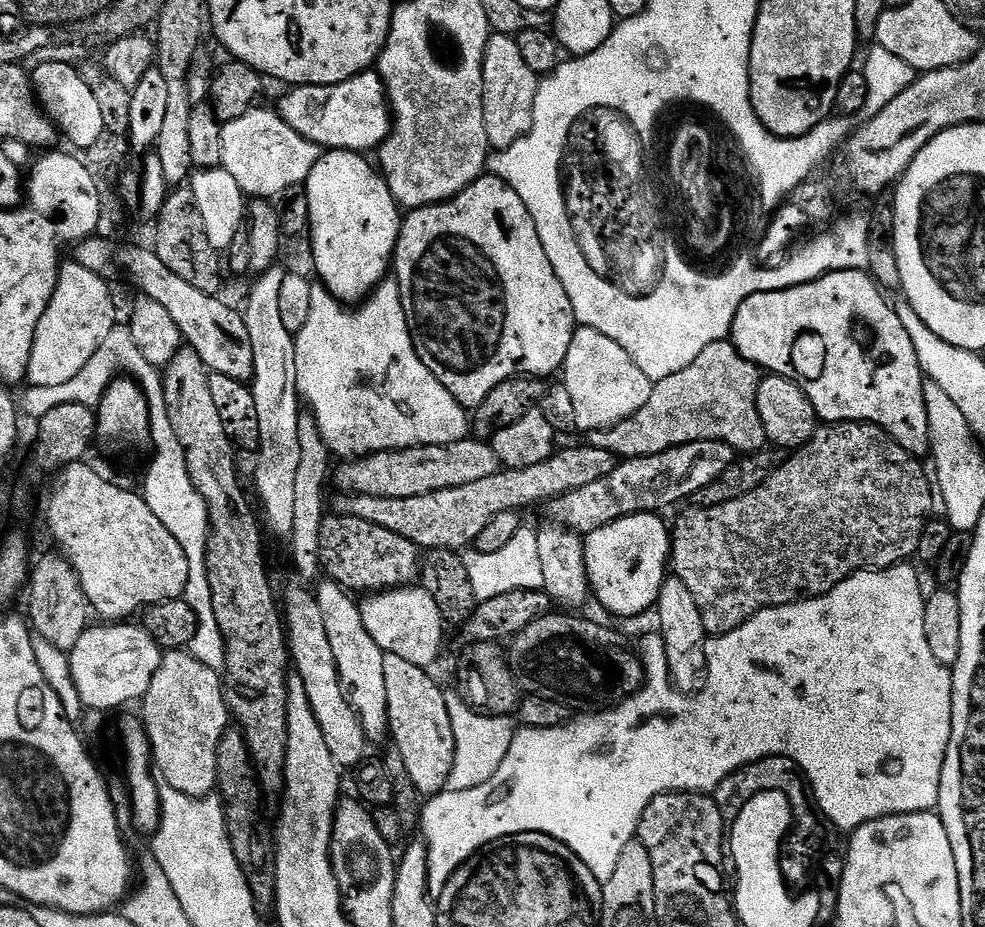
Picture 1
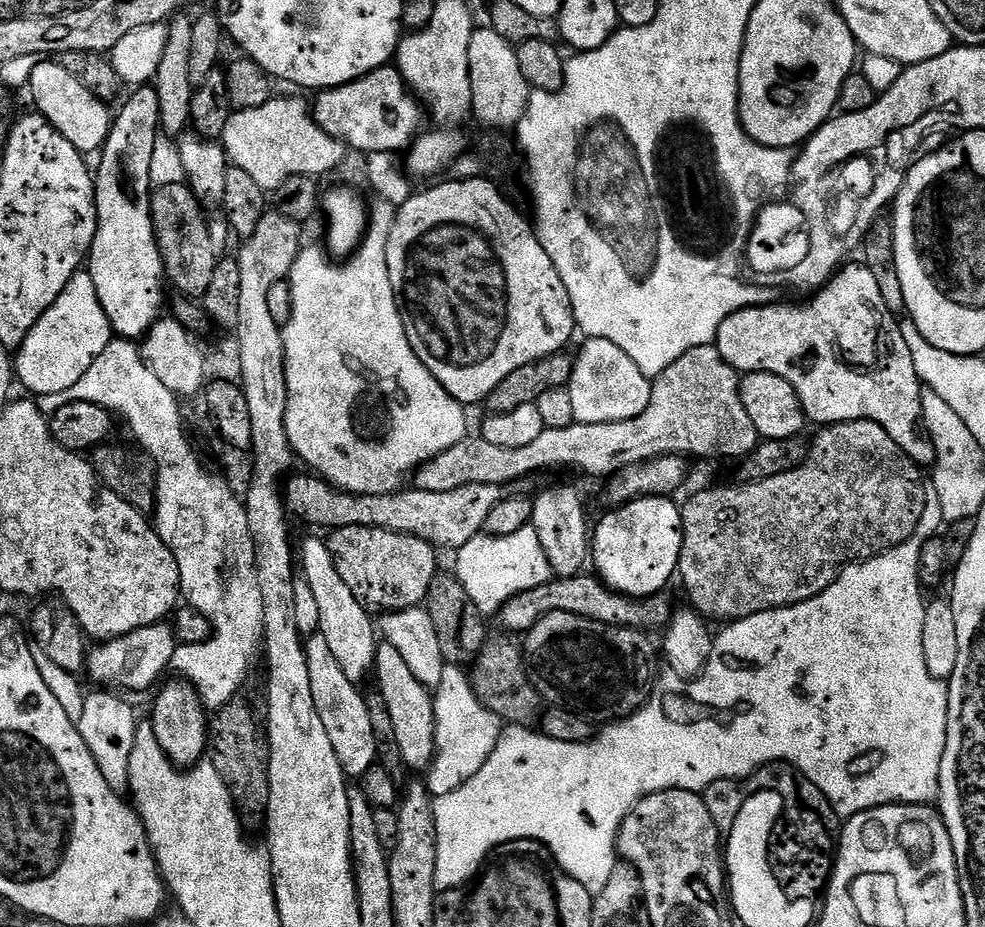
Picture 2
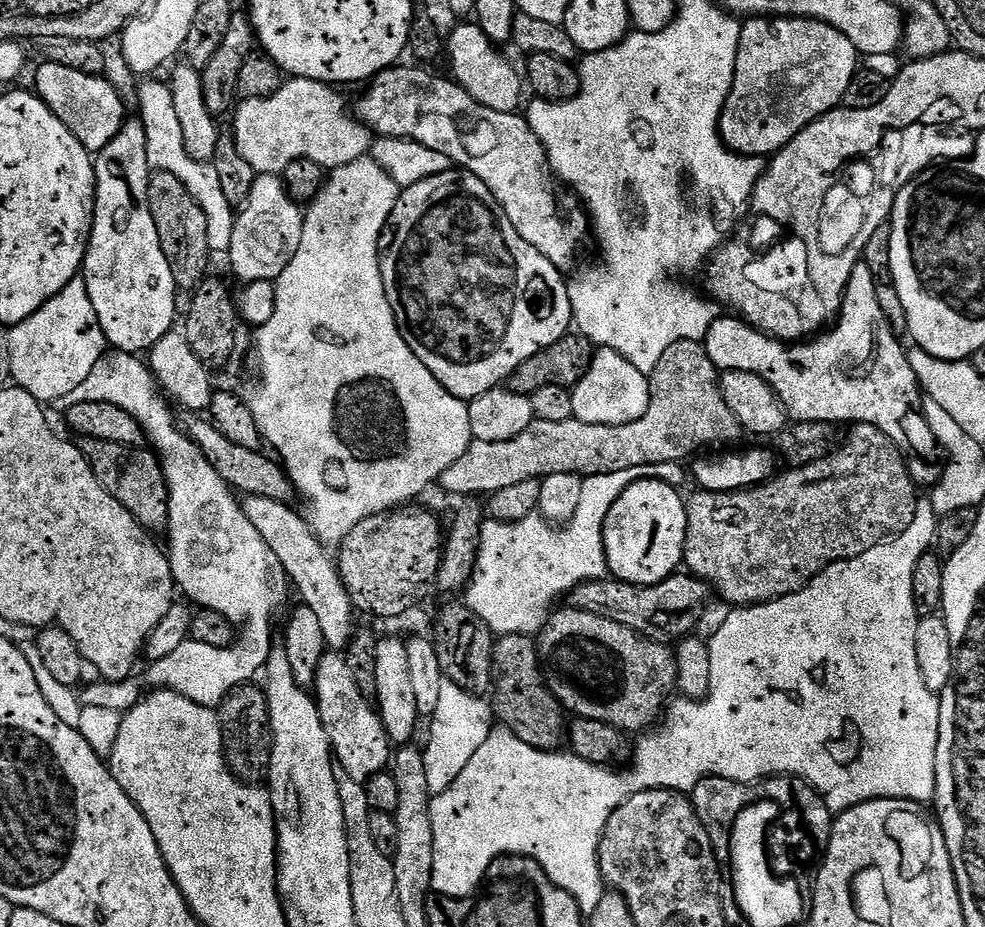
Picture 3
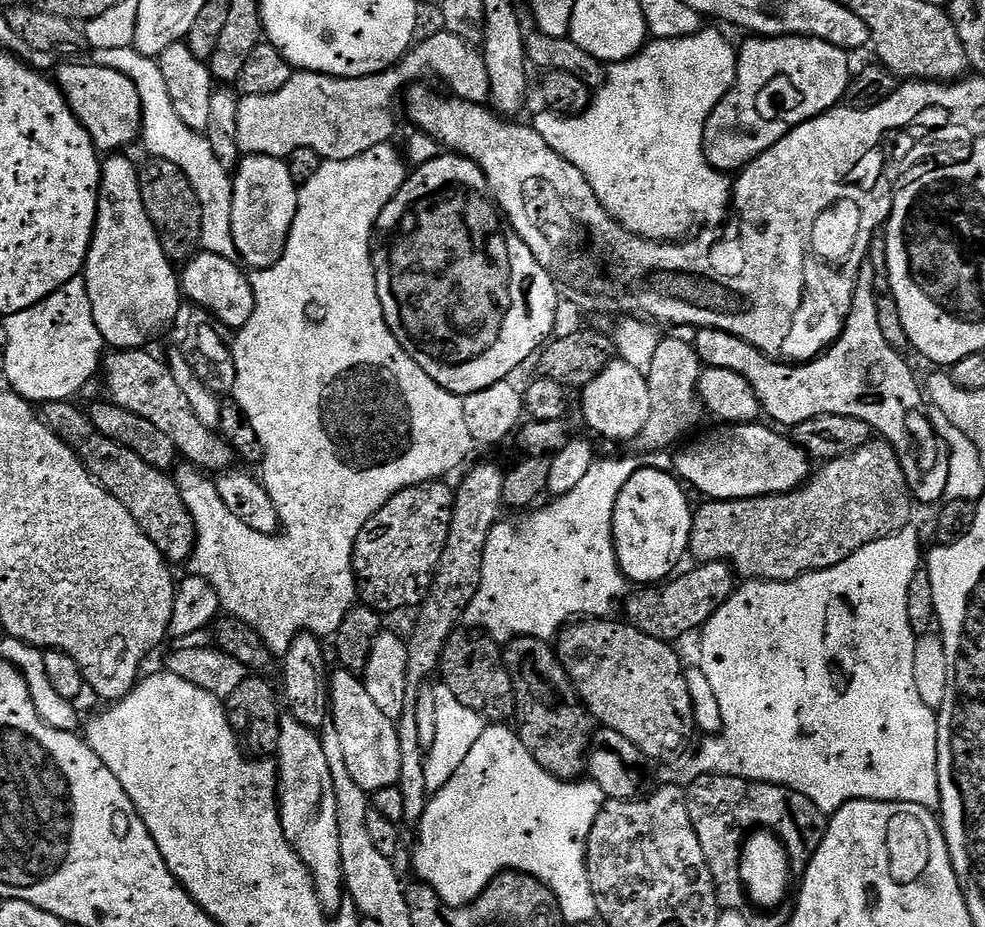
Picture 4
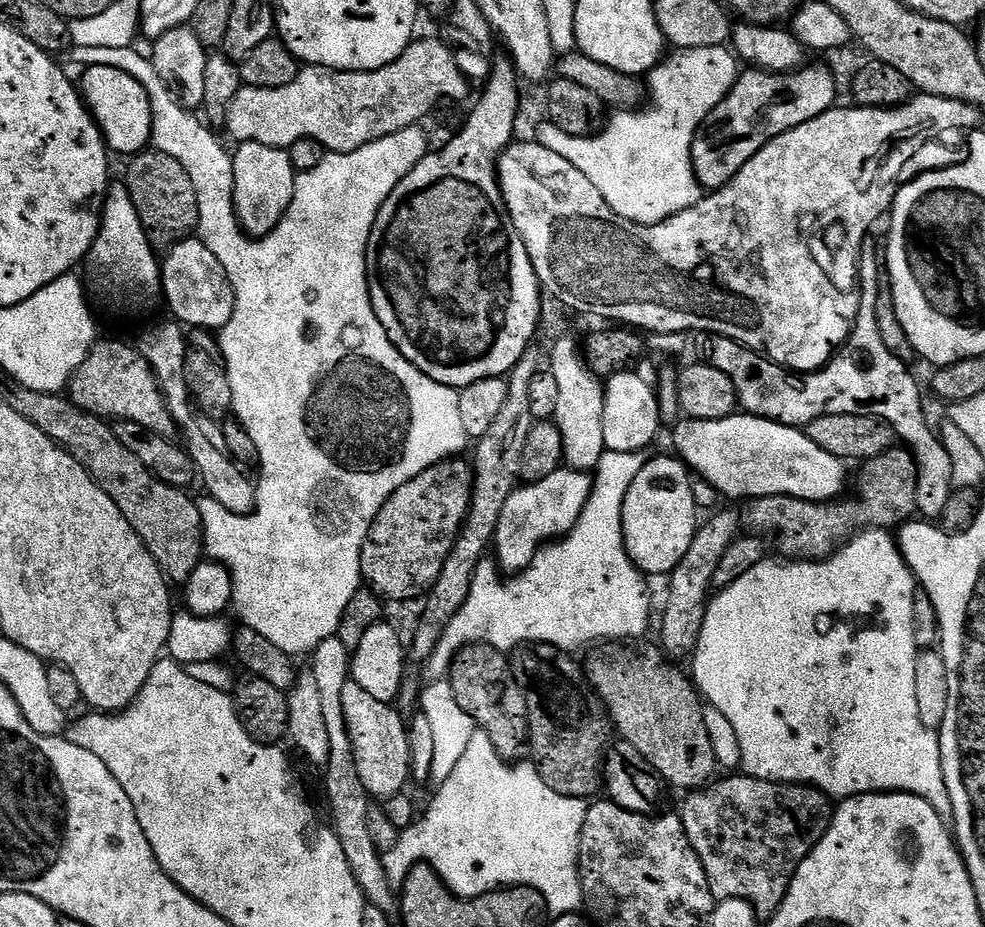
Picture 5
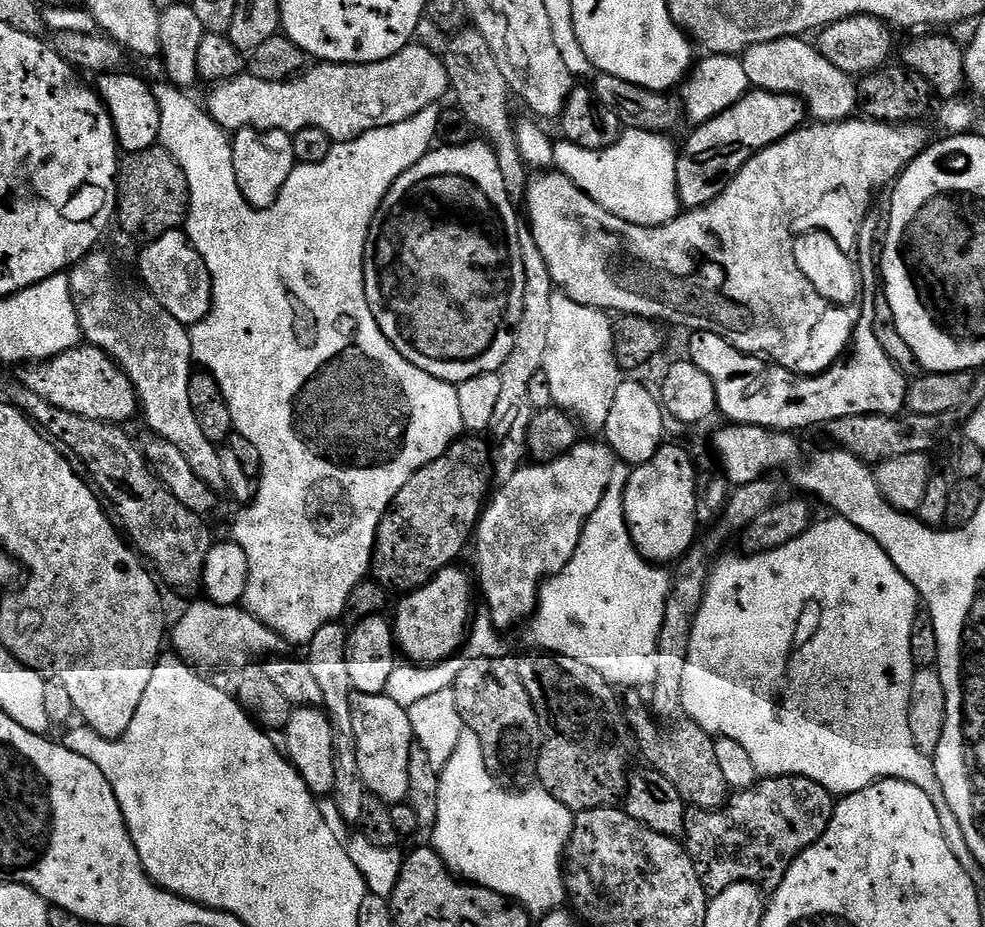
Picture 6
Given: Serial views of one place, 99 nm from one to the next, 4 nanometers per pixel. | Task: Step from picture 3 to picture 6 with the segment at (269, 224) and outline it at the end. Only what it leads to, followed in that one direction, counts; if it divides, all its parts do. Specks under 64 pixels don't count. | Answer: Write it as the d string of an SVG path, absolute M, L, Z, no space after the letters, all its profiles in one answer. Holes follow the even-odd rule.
M243 128L231 137L231 142L234 178L238 182L238 190L251 208L269 208L297 166L291 135L282 130L263 132L260 128Z

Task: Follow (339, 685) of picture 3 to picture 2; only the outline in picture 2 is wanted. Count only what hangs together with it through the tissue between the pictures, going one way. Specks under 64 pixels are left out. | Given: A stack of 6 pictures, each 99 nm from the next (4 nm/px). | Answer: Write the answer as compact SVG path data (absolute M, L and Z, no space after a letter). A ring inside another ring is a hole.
M314 635L304 640L306 667L310 669L310 694L314 694L314 706L318 706L318 718L326 726L330 746L338 754L338 762L344 767L345 777L359 778L366 774L377 763L374 731L370 726L369 711L364 701L365 693L350 678L346 678L342 666L334 659L326 638Z

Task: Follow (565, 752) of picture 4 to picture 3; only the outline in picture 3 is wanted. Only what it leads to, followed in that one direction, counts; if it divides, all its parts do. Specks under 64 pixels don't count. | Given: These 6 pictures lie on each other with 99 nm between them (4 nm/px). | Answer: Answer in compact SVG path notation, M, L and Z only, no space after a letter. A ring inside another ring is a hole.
M514 634L501 636L494 643L492 659L494 677L494 712L507 731L512 732L526 746L534 746L543 752L559 749L566 740L566 713L564 705L548 689L540 662L540 649L532 636Z

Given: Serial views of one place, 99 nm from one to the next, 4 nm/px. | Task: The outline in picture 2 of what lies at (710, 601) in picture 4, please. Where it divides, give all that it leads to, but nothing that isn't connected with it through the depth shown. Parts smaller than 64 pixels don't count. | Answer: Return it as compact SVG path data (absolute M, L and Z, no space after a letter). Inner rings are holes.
M581 574L579 576L568 576L565 578L553 578L542 586L536 586L534 590L524 590L514 598L510 598L498 613L498 619L505 633L527 634L528 631L546 614L578 614L587 620L612 624L615 628L648 628L667 629L672 621L674 605L668 594L657 594L637 598L635 596L624 596L621 592L613 592L599 575Z

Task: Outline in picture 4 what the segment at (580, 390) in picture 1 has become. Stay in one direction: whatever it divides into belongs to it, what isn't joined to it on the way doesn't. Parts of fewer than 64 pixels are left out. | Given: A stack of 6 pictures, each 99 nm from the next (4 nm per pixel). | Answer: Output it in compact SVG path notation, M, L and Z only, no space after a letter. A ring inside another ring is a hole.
M619 358L613 359L612 363L606 366L606 370L602 370L598 378L594 378L594 382L590 382L582 389L582 396L584 396L584 401L581 402L580 408L584 411L585 422L598 435L605 436L608 440L635 441L646 426L646 418L650 418L650 390L647 375L634 370L634 366L630 366Z

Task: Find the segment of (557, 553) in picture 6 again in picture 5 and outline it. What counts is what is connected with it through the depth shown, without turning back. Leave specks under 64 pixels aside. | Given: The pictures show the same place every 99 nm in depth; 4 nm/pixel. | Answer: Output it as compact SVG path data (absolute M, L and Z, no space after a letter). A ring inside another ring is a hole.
M562 466L546 478L516 487L510 498L506 498L506 506L502 506L502 518L498 518L494 541L494 559L497 565L505 573L519 574L530 566L530 562L534 562L545 544L567 536L590 498L593 483L593 477L589 473L574 472L571 468Z

